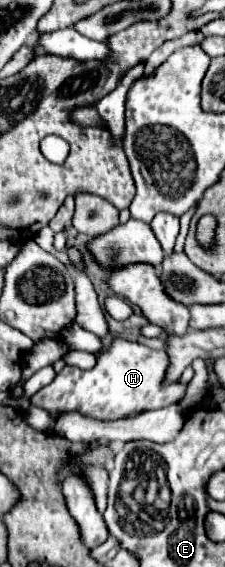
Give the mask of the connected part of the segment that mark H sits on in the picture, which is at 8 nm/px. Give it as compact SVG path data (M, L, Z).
M112 339L112 345L98 353L98 363L90 371L82 371L78 367L64 367L56 379L42 387L30 401L36 407L42 407L50 413L50 417L58 419L62 413L78 411L92 419L118 419L130 417L132 413L142 413L144 409L168 407L180 403L186 395L186 383L174 381L164 383L170 357L166 351L156 351L136 341L126 339Z

